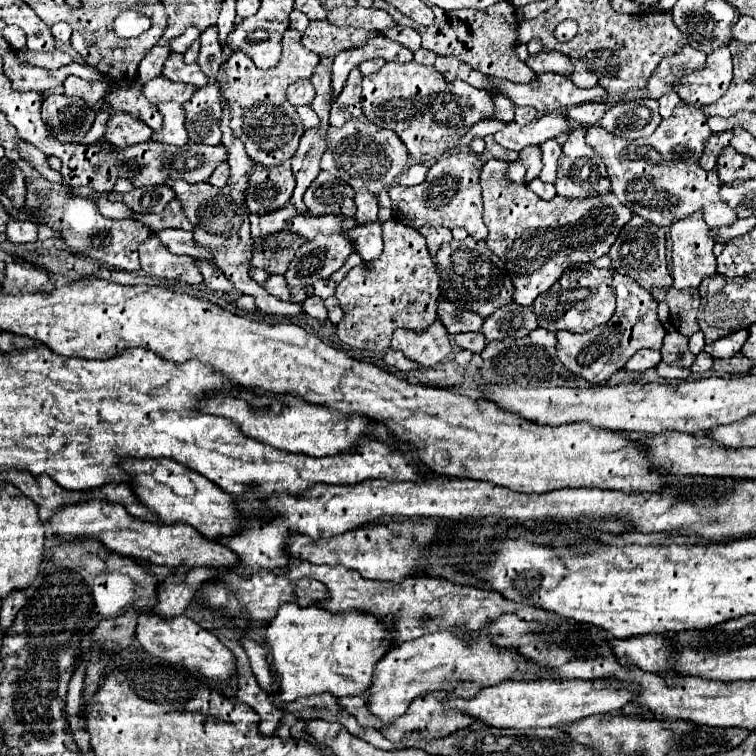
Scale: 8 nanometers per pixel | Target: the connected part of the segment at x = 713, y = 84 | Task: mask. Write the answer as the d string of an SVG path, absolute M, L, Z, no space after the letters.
M719 46L715 52L707 56L705 68L681 76L673 84L673 90L687 104L693 106L711 104L719 100L719 96L723 96L723 92L727 90L731 82L731 70L733 66L731 66L729 48Z

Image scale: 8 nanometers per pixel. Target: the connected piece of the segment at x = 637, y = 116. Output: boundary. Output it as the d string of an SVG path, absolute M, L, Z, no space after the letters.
M653 98L615 104L599 120L601 128L629 140L651 136L659 122L661 122L659 100Z

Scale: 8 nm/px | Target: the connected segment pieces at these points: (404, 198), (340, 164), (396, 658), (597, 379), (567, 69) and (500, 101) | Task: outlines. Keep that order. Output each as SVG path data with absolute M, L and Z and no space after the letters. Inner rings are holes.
M451 152L447 158L437 160L429 172L427 180L417 186L401 186L393 184L389 188L389 198L393 202L395 220L407 224L411 228L419 226L445 226L455 228L461 226L475 240L485 240L489 230L483 224L483 200L479 176L483 170L483 162L475 152Z
M367 116L349 120L341 128L329 128L327 132L327 150L321 160L321 168L351 184L355 190L369 188L369 192L379 194L383 188L389 188L397 176L405 170L409 162L409 152L403 148L399 136L391 130L379 128L369 122Z
M441 630L391 648L383 656L383 660L375 664L373 680L371 686L367 688L369 712L377 716L383 724L391 724L407 712L415 696L433 690L447 690L449 686L455 688L463 680L471 680L479 686L493 686L503 680L535 680L539 676L537 668L527 660L523 660L521 656L509 650L495 648L489 642L485 630L479 630L475 636L477 638L471 644L467 644L449 630Z
M615 274L613 292L617 296L617 310L611 318L611 324L595 326L585 334L573 334L559 330L557 334L557 356L561 364L575 376L585 378L591 384L605 384L617 370L621 370L627 360L641 348L659 350L663 344L665 328L657 320L657 302L651 292L639 288L635 280Z
M539 52L537 56L529 56L525 60L529 68L539 72L555 72L555 74L571 74L571 60L559 52Z
M493 96L493 104L495 104L495 112L493 112L493 120L503 120L509 122L513 120L513 102L507 96Z

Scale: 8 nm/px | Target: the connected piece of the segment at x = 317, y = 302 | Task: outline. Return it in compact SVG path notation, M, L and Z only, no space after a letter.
M309 296L309 298L303 302L303 310L305 310L311 318L317 318L317 320L321 320L321 322L327 320L327 308L325 308L323 300L317 298L317 296Z

